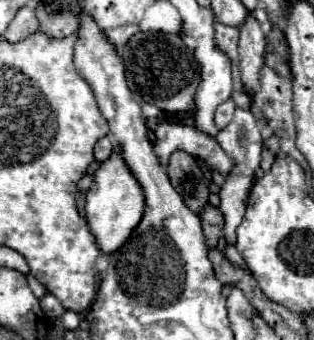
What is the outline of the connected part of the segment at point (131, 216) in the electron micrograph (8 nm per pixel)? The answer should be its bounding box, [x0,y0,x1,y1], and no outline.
[87,149,145,253]

